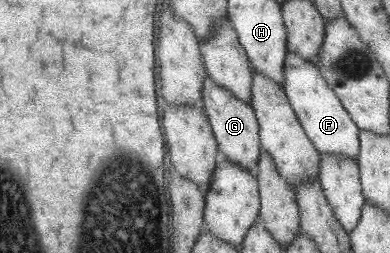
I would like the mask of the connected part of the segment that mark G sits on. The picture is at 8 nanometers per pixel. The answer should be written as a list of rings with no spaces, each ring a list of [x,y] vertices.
[[[206,76],[202,88],[202,108],[209,118],[220,152],[234,164],[246,170],[255,171],[258,158],[260,158],[261,139],[259,138],[259,122],[252,105],[238,100],[232,92],[224,90],[210,76]]]

